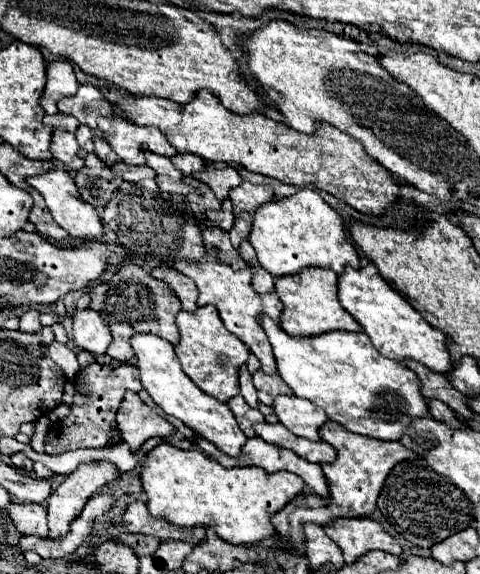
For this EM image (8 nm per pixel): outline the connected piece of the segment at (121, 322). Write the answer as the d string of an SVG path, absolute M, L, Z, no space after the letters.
M136 263L122 265L114 273L110 283L96 283L90 289L90 297L92 297L90 307L96 309L104 317L104 321L108 323L112 337L114 337L114 341L110 343L110 349L106 353L120 363L128 363L134 357L134 351L128 341L136 333L152 333L152 335L158 335L158 337L170 341L172 345L176 345L180 341L178 325L176 325L176 315L182 309L180 301L174 297L174 293L170 291L170 287L164 281L154 279L148 271L144 271Z

